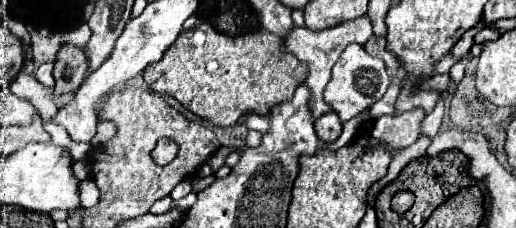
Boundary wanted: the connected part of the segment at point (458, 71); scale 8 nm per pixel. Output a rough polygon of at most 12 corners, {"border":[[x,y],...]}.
{"border":[[468,52],[452,70],[452,86],[456,86],[466,70],[472,60]]}

